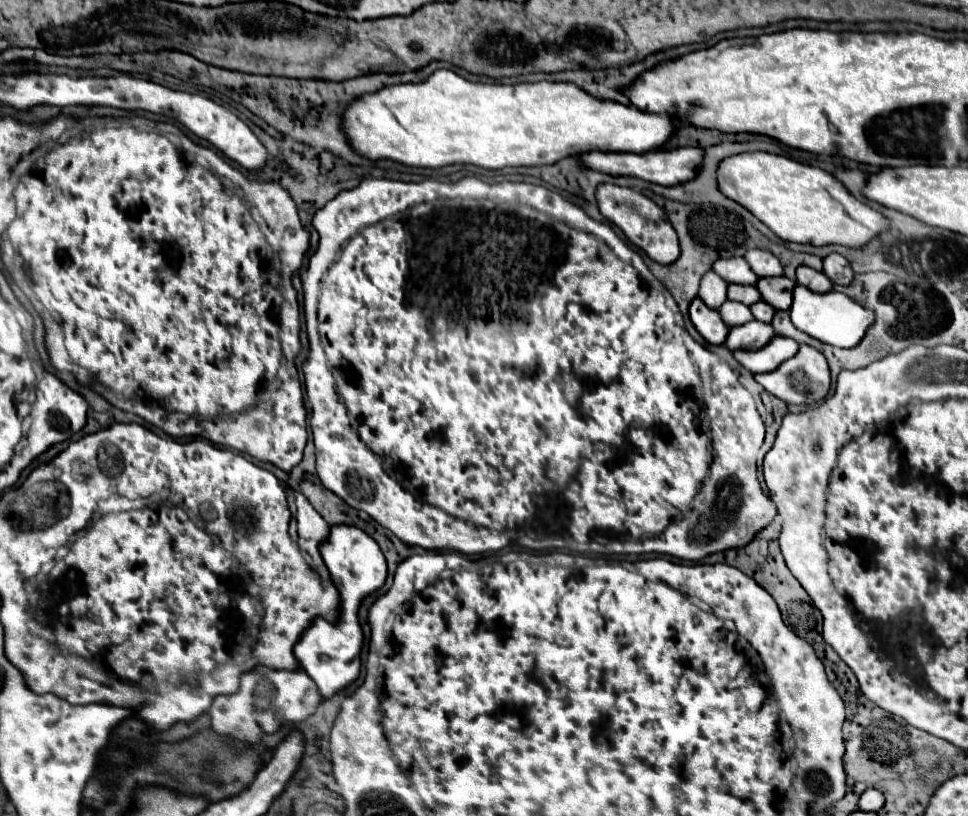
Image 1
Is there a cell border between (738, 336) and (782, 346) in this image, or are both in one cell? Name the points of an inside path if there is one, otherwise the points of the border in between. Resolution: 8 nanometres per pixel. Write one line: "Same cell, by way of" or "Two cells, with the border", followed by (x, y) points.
Two cells, with the border (733, 352), (736, 350), (757, 350), (765, 348), (765, 345), (768, 345), (772, 340), (774, 340), (776, 335)

